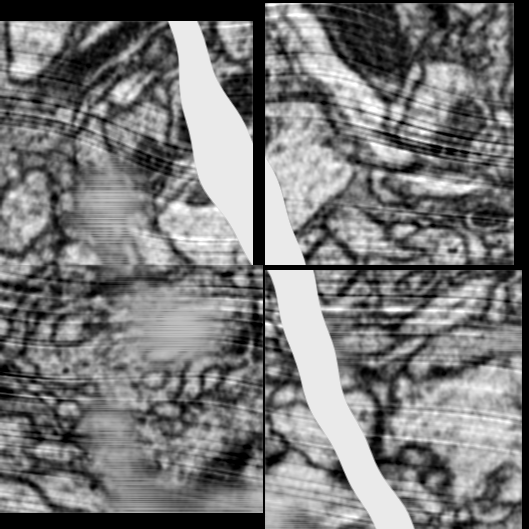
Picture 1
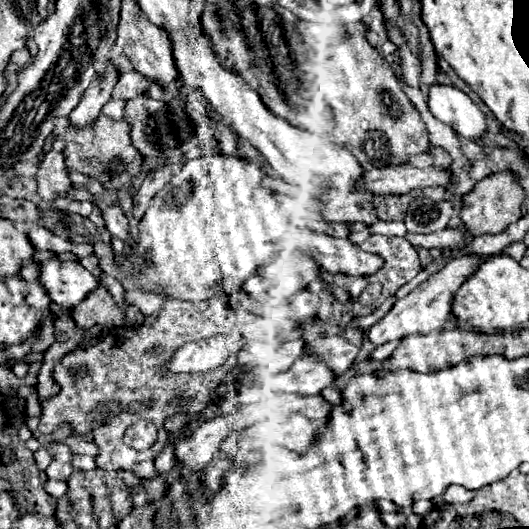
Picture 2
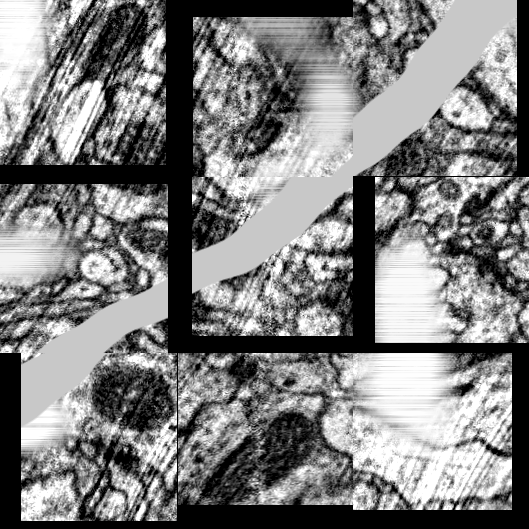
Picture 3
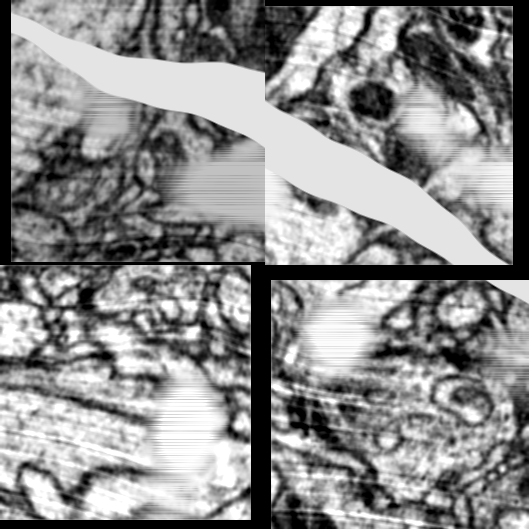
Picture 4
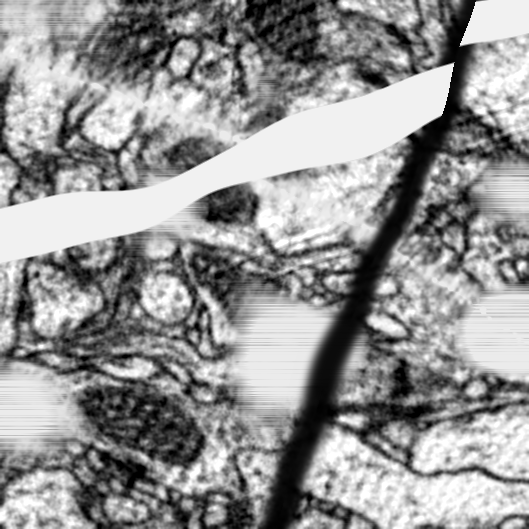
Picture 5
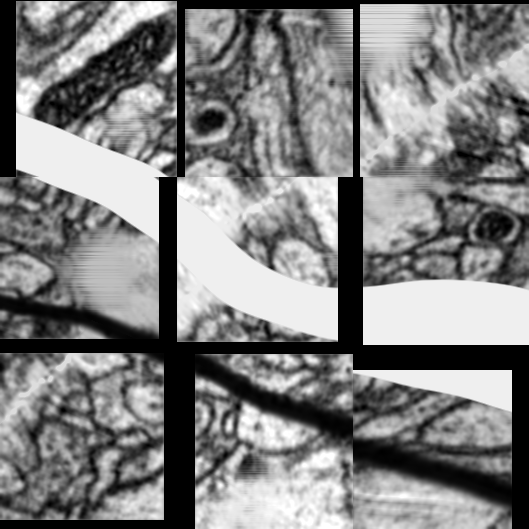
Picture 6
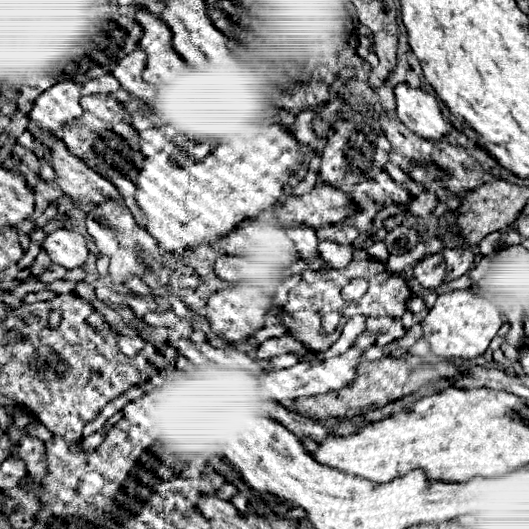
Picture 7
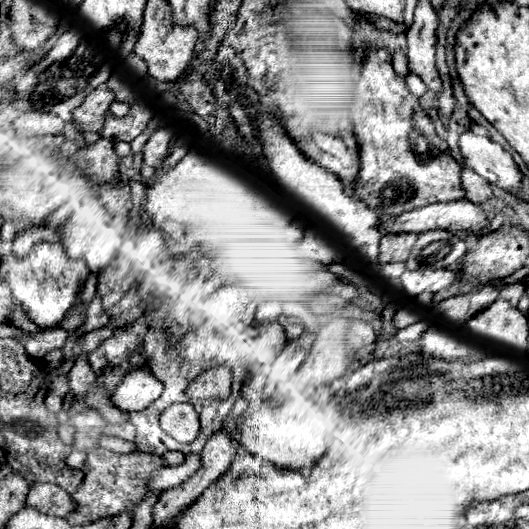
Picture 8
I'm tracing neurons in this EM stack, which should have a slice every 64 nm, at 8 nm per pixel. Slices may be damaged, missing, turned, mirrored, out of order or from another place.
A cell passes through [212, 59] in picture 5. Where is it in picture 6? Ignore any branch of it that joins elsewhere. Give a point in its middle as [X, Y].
[210, 19]

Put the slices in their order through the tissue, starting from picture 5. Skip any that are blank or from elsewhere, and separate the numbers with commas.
5, 3, 7, 4, 1, 2, 8, 6

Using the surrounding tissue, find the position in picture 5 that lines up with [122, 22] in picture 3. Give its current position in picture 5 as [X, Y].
[143, 36]

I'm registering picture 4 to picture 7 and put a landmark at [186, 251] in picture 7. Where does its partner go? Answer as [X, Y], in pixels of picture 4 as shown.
[303, 291]

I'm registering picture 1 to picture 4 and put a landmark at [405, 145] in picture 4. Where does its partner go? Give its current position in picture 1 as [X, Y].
[158, 161]

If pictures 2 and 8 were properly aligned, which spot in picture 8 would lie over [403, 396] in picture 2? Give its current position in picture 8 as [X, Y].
[416, 392]

